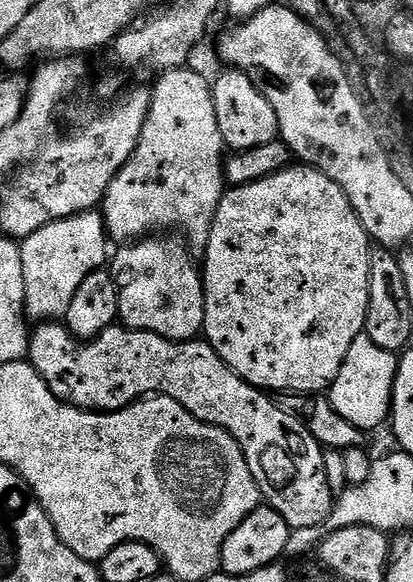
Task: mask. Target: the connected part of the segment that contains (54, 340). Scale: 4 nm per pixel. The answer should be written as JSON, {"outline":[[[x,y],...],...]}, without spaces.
{"outline":[[[47,320],[41,321],[31,331],[27,361],[40,373],[42,380],[46,380],[54,396],[81,409],[107,412],[129,406],[145,396],[157,394],[165,394],[168,398],[178,400],[178,404],[182,404],[182,408],[186,408],[186,412],[190,412],[198,420],[221,426],[226,432],[230,432],[230,436],[234,436],[246,456],[246,464],[250,464],[250,472],[258,484],[263,501],[274,507],[292,529],[321,525],[332,513],[334,492],[326,480],[325,447],[314,440],[307,426],[293,411],[292,415],[290,411],[283,410],[272,399],[275,397],[251,386],[246,380],[242,380],[242,376],[235,374],[207,341],[171,342],[169,338],[145,330],[132,330],[123,324],[107,326],[96,338],[84,341],[74,337],[63,321]]]}

